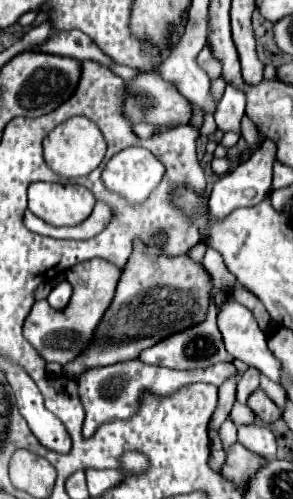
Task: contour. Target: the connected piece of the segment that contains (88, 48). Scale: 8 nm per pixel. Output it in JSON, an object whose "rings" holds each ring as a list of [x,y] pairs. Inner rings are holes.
{"rings":[[[68,31],[68,33],[58,33],[50,35],[50,39],[40,47],[44,53],[56,53],[56,55],[66,55],[78,61],[84,59],[96,59],[104,65],[110,65],[112,59],[106,59],[106,55],[80,31]]]}

